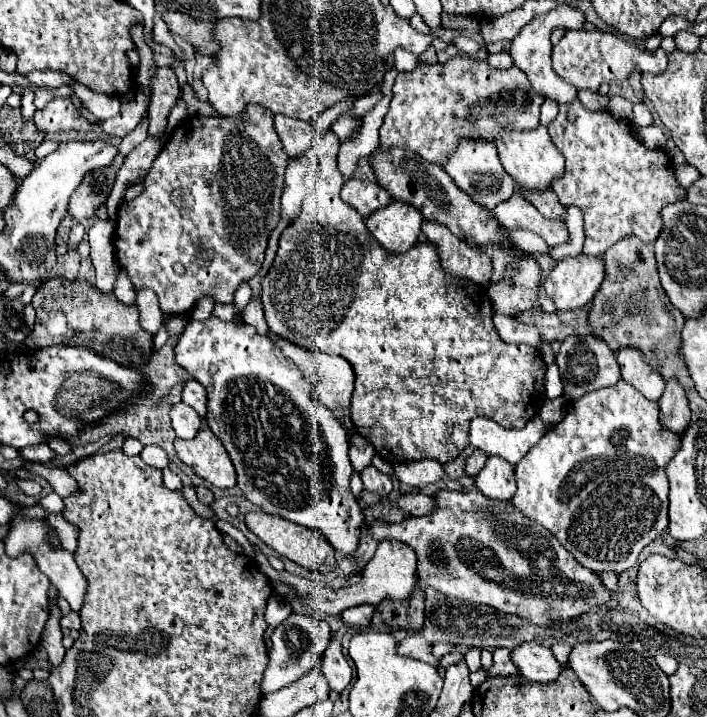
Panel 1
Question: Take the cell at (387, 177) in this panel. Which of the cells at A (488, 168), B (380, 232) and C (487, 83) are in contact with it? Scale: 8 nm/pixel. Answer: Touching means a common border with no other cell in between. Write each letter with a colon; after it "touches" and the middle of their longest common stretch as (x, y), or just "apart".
A: touches (463, 191)
B: touches (410, 204)
C: touches (412, 151)

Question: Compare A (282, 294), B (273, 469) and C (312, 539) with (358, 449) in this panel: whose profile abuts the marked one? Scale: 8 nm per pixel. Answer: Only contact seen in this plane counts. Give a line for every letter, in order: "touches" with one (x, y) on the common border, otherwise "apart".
A: touches (367, 440)
B: touches (348, 453)
C: apart

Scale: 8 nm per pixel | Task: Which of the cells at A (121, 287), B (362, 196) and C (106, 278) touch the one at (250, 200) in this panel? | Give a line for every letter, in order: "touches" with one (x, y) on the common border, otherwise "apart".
A: touches (128, 275)
B: apart
C: touches (114, 244)

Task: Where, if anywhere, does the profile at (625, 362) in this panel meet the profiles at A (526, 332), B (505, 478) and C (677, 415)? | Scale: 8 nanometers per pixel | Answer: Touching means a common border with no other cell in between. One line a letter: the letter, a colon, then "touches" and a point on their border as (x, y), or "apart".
A: apart
B: apart
C: touches (663, 390)

